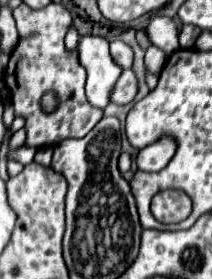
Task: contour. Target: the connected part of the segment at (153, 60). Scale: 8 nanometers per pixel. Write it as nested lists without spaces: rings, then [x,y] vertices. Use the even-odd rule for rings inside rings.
[[[149,46],[149,50],[145,52],[145,66],[147,66],[153,74],[159,74],[159,72],[161,72],[165,60],[167,60],[167,54],[165,54],[161,48],[157,48],[157,46]]]

